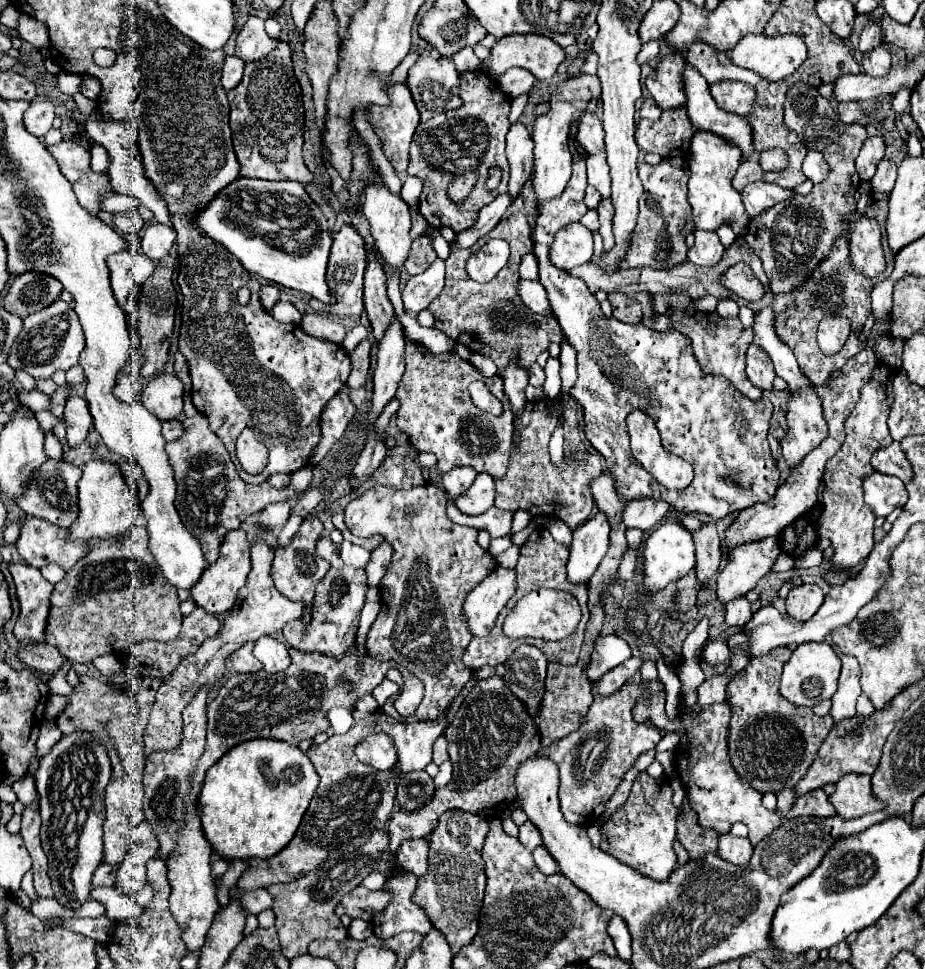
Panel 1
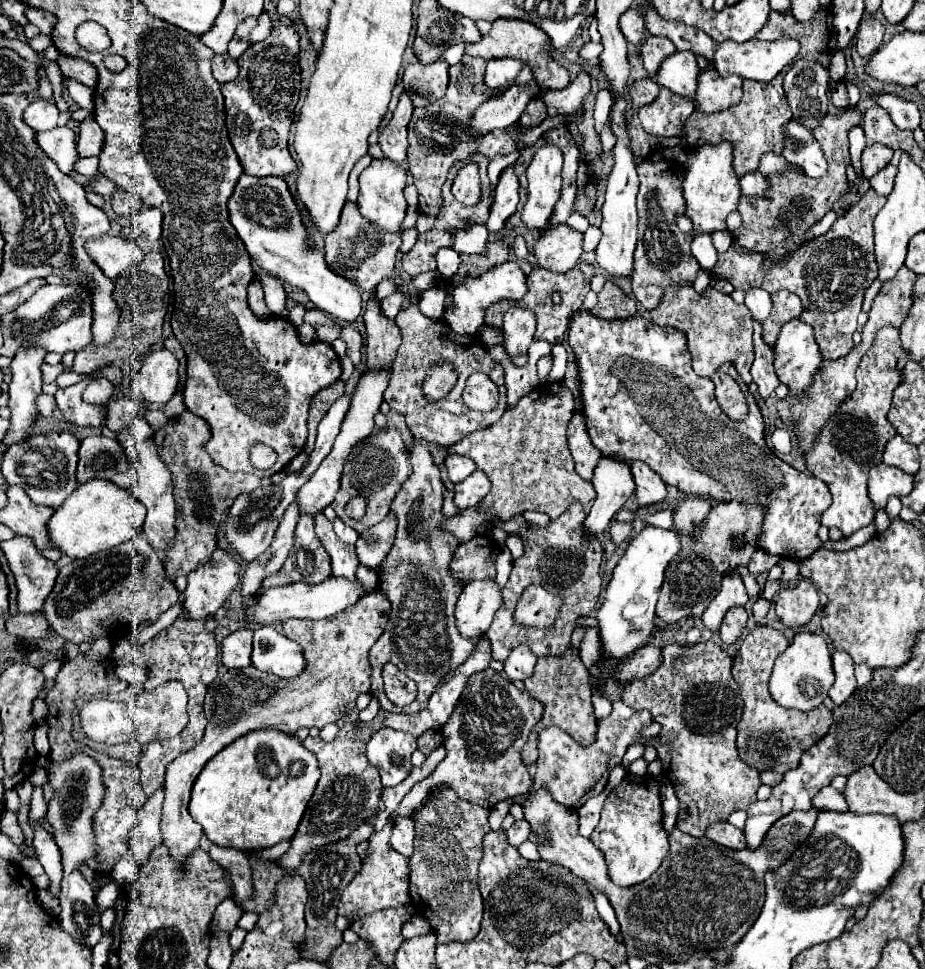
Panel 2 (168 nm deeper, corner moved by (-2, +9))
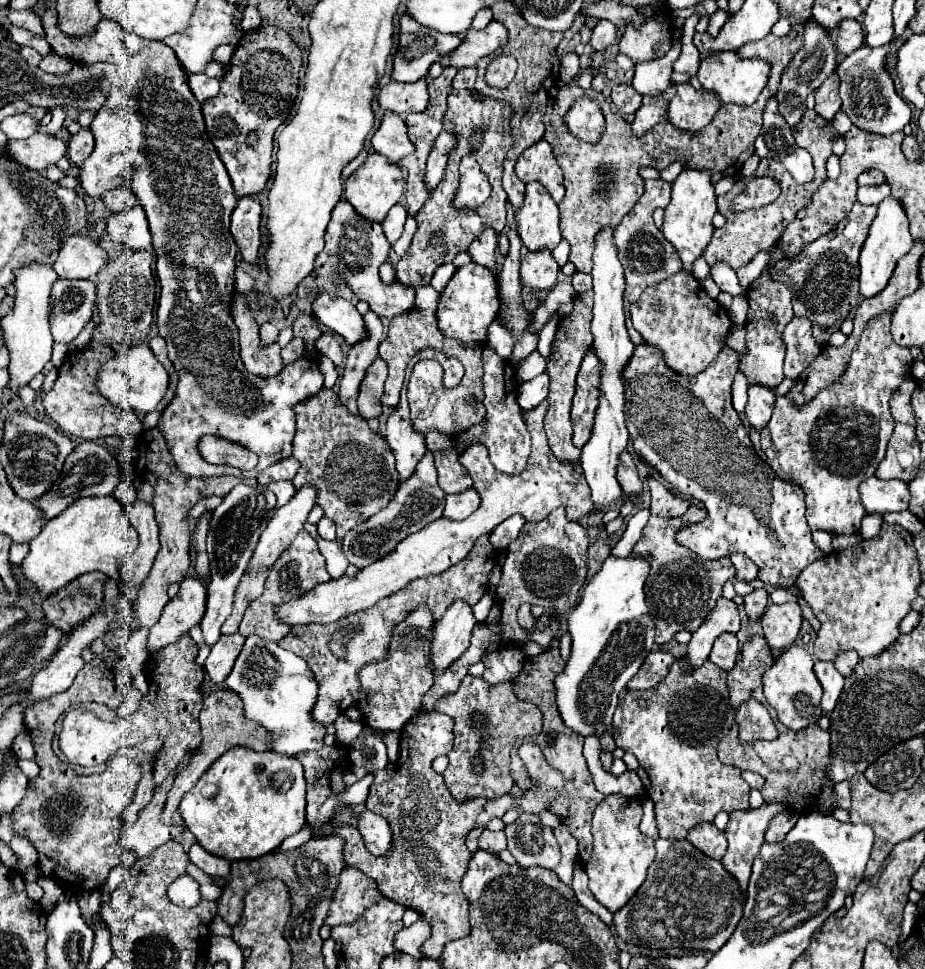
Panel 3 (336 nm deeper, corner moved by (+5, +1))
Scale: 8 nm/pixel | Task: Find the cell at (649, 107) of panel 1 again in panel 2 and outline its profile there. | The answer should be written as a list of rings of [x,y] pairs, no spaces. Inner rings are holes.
[[[639,79],[633,83],[631,91],[629,91],[629,99],[637,105],[637,107],[643,107],[643,105],[649,105],[657,99],[659,95],[659,85],[653,81],[653,79]]]

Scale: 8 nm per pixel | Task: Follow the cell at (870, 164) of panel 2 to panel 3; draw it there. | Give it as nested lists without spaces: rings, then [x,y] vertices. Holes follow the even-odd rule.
[[[876,169],[866,171],[858,177],[858,185],[882,185],[882,183],[886,183],[886,177]]]

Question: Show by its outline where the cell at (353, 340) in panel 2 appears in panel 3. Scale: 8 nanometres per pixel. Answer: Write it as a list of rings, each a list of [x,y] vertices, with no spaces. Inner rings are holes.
[[[324,333],[320,339],[316,339],[314,347],[316,347],[316,351],[318,351],[320,355],[328,357],[334,365],[342,365],[342,361],[344,361],[342,347],[340,347],[340,343],[336,341],[336,337],[334,337],[334,335]]]

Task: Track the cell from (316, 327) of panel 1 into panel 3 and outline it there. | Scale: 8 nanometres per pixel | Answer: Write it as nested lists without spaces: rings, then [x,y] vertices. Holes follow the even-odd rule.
[[[300,313],[298,319],[294,321],[292,329],[294,329],[294,337],[304,339],[308,343],[308,347],[310,347],[310,353],[316,353],[314,351],[314,339],[318,339],[322,335],[320,323],[316,321],[316,317],[312,317],[308,313]]]

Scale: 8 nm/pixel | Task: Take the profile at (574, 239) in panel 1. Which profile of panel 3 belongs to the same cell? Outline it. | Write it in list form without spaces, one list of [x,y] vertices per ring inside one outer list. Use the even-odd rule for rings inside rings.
[[[550,251],[528,253],[520,263],[520,283],[522,287],[530,287],[534,291],[552,289],[556,285],[558,271],[560,267]]]

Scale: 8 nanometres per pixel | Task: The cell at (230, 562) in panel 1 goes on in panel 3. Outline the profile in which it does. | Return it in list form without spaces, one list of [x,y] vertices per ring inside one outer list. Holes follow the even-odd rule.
[[[184,579],[180,591],[174,599],[168,601],[160,621],[150,629],[146,649],[152,655],[154,651],[174,643],[182,633],[188,633],[192,625],[202,621],[206,611],[206,585],[196,579]]]

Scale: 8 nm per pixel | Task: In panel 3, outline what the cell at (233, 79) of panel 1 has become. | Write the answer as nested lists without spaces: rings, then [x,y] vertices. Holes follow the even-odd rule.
[[[204,73],[190,75],[188,81],[190,81],[190,91],[194,91],[194,97],[198,99],[198,103],[212,99],[220,91],[220,81],[214,79],[214,77],[206,77]]]

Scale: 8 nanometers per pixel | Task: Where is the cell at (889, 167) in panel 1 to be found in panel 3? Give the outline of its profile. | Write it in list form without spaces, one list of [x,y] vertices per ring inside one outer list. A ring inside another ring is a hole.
[[[876,185],[876,187],[860,187],[858,189],[858,201],[862,205],[878,205],[890,195],[890,185]]]

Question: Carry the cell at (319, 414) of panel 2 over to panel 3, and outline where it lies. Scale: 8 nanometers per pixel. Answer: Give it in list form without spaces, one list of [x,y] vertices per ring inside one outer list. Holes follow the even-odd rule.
[[[322,389],[308,401],[298,403],[294,413],[298,427],[292,455],[300,461],[300,469],[292,483],[296,489],[298,481],[310,481],[318,487],[318,505],[334,521],[336,535],[342,539],[354,525],[388,505],[398,487],[396,459],[384,437],[372,433],[364,419],[348,413],[332,389]]]

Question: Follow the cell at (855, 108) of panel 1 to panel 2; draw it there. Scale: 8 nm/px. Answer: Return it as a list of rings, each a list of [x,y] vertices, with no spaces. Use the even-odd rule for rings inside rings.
[[[839,83],[837,87],[831,89],[831,103],[839,109],[847,109],[849,107],[849,95],[847,95],[847,89],[843,83]]]

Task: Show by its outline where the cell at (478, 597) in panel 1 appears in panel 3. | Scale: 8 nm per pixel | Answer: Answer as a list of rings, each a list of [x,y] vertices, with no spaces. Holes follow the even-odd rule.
[[[454,601],[444,617],[436,621],[430,643],[430,667],[434,673],[446,671],[466,651],[474,625],[472,609],[464,601]]]

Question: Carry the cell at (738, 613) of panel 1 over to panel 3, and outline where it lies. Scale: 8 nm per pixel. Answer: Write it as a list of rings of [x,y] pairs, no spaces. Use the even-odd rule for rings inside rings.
[[[724,633],[714,641],[708,661],[716,663],[724,671],[732,671],[736,665],[736,657],[738,657],[738,639],[736,635]]]

